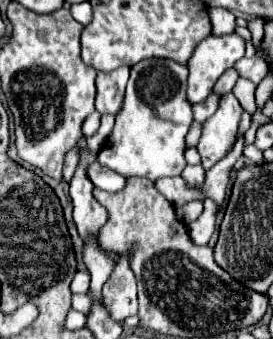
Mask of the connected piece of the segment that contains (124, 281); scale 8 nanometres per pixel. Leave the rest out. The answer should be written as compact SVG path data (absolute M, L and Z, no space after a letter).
M120 256L114 272L104 284L104 304L108 308L108 314L112 320L124 322L130 316L136 316L138 312L138 300L136 300L136 280L134 272L128 266L128 256Z

